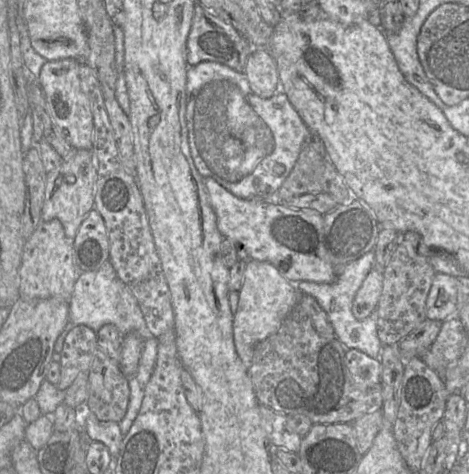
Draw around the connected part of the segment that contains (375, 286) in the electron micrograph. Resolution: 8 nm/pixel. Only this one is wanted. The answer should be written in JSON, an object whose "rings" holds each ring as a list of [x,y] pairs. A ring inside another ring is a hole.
{"rings":[[[374,265],[353,299],[351,310],[356,319],[362,320],[371,315],[377,307],[382,288],[382,272]]]}

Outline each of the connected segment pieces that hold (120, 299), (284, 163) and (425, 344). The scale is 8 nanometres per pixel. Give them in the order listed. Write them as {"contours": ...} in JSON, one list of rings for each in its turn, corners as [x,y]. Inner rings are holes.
{"contours":[[[[110,260],[96,271],[78,275],[69,299],[69,321],[86,325],[97,332],[105,324],[115,325],[122,336],[135,332],[144,340],[154,337],[148,329],[143,313],[130,288],[118,277]]],[[[202,61],[187,69],[186,96],[188,142],[198,172],[203,177],[214,178],[243,199],[263,199],[277,191],[296,163],[310,131],[284,93],[280,81],[272,97],[261,98],[250,88],[244,72],[215,61]]],[[[425,319],[418,327],[397,343],[404,362],[414,357],[423,357],[437,338],[443,321]]]]}

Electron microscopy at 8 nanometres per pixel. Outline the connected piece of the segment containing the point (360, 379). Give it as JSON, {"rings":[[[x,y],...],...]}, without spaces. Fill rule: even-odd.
{"rings":[[[347,349],[345,364],[353,383],[360,389],[370,389],[380,383],[380,357],[371,358],[357,349]]]}

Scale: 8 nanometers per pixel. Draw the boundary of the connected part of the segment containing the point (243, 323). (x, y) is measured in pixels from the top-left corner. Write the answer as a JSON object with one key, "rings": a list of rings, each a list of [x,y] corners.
{"rings":[[[250,259],[246,265],[243,283],[239,290],[238,308],[233,316],[233,340],[243,365],[249,368],[255,346],[275,333],[285,317],[299,302],[301,292],[268,261]]]}

